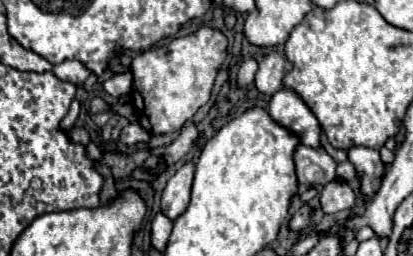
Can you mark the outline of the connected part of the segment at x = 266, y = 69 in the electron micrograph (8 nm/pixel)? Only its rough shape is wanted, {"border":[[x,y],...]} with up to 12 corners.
{"border":[[271,52],[259,62],[255,88],[273,96],[283,88],[289,64]]}

